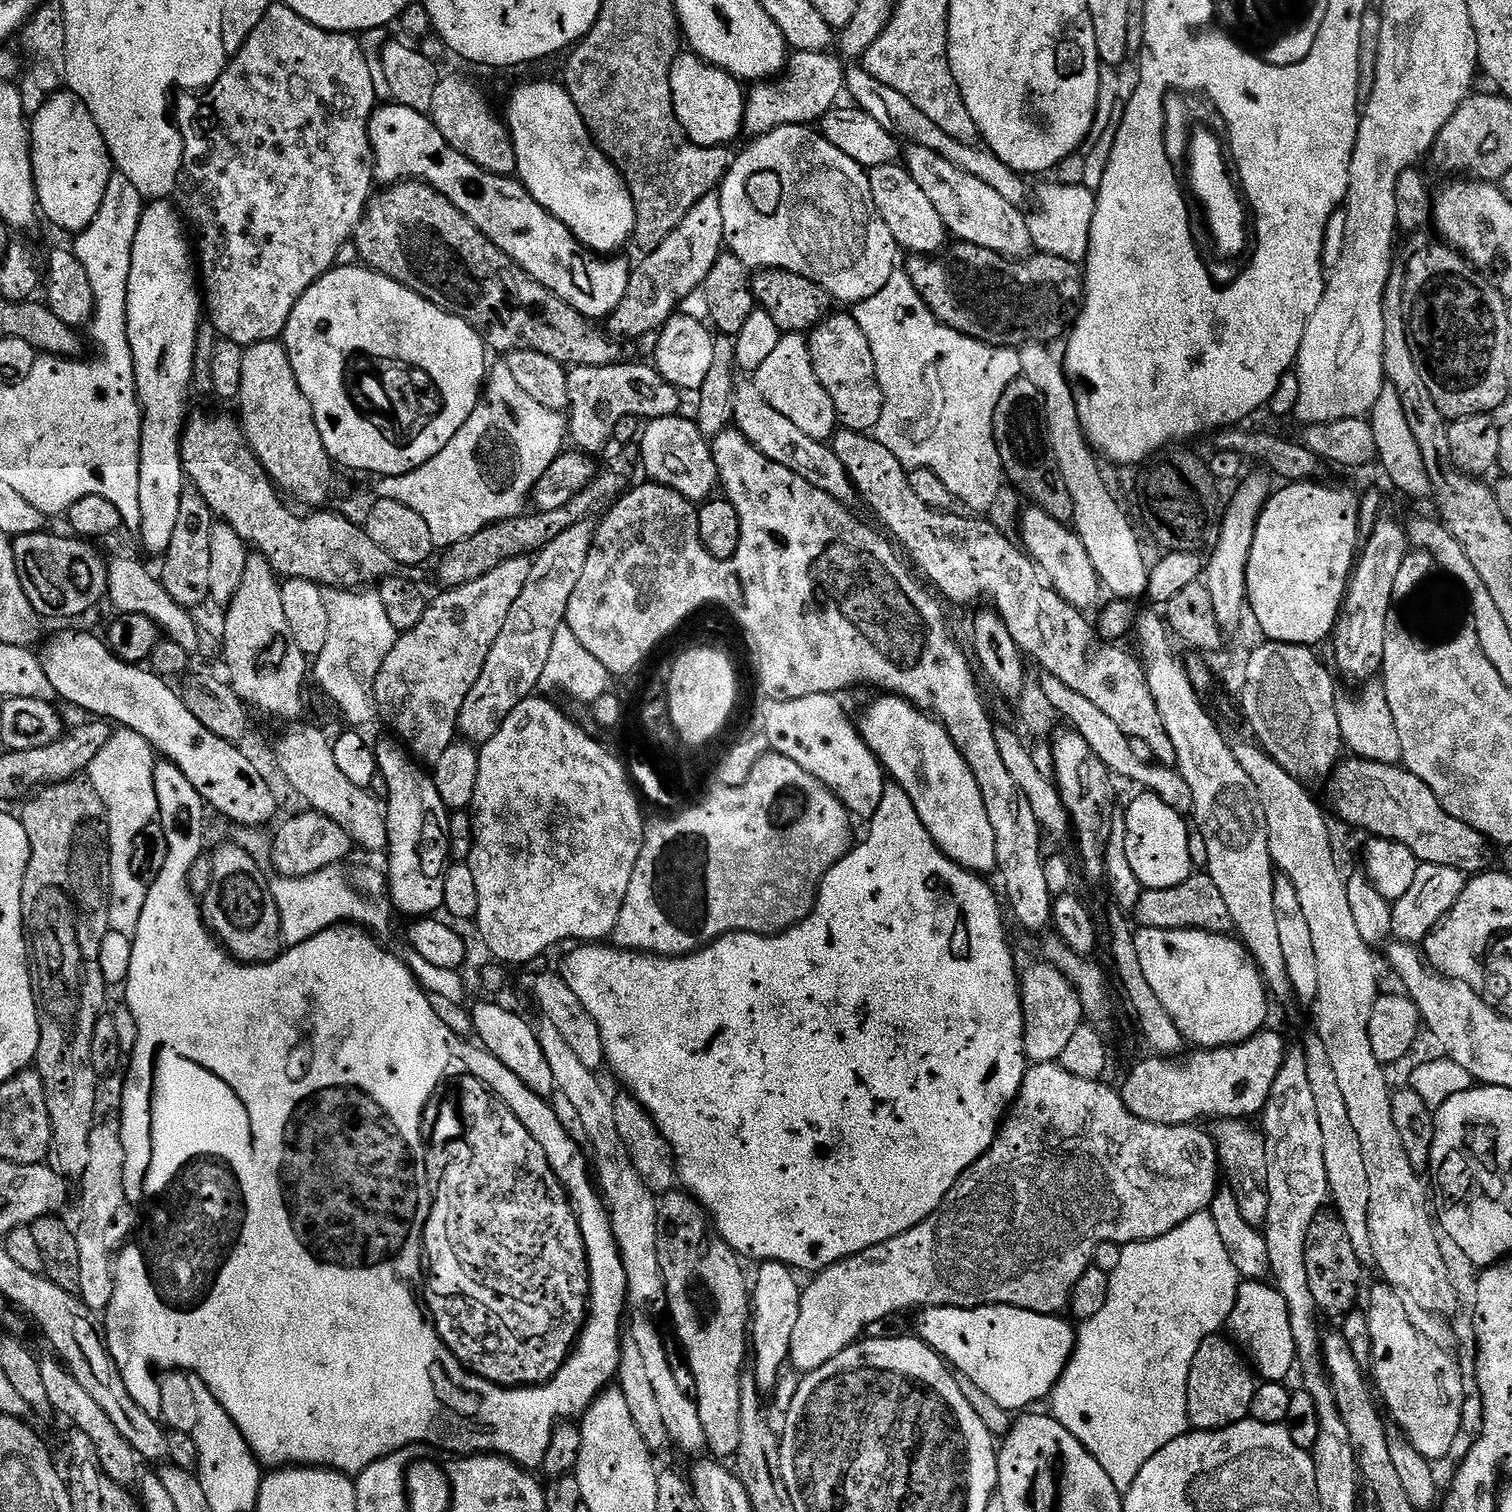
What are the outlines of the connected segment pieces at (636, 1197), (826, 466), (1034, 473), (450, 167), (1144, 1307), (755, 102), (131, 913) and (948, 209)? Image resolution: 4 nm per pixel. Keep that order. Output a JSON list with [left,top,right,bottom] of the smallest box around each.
[[538,1023,704,1452],[734,382,858,505],[994,378,1074,521],[368,102,633,318],[1050,1211,1242,1494],[743,52,846,138],[86,730,159,937],[906,144,1033,258]]

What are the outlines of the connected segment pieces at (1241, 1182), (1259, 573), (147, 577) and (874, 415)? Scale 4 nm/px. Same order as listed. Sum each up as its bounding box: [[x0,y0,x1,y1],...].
[[1210,1119,1270,1226],[1248,482,1361,646],[107,556,200,654],[810,315,884,433]]

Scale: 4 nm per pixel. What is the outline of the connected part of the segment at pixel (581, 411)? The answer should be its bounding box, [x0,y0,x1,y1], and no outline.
[568,362,681,454]

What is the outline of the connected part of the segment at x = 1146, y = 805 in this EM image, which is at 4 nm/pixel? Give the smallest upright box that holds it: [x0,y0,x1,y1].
[1122,790,1194,890]

